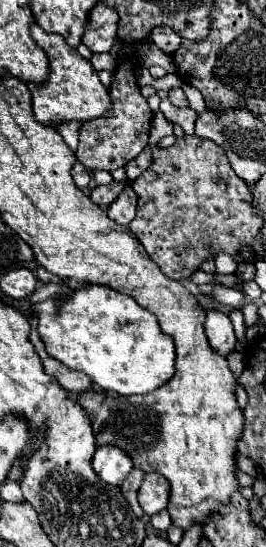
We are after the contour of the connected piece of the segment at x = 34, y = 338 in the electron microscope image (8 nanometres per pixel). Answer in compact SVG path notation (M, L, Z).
M31 314L31 320L29 320L29 322L31 322L31 334L29 334L29 340L31 340L31 344L35 346L35 350L37 350L39 358L41 358L41 362L43 362L43 370L45 370L45 374L57 378L57 382L59 382L65 390L69 390L71 394L75 394L77 390L89 390L89 388L91 388L91 380L89 380L83 372L71 370L71 368L67 368L65 364L57 362L53 356L47 354L45 344L43 344L43 340L41 340L39 332L37 332L37 318L35 318L33 314Z

